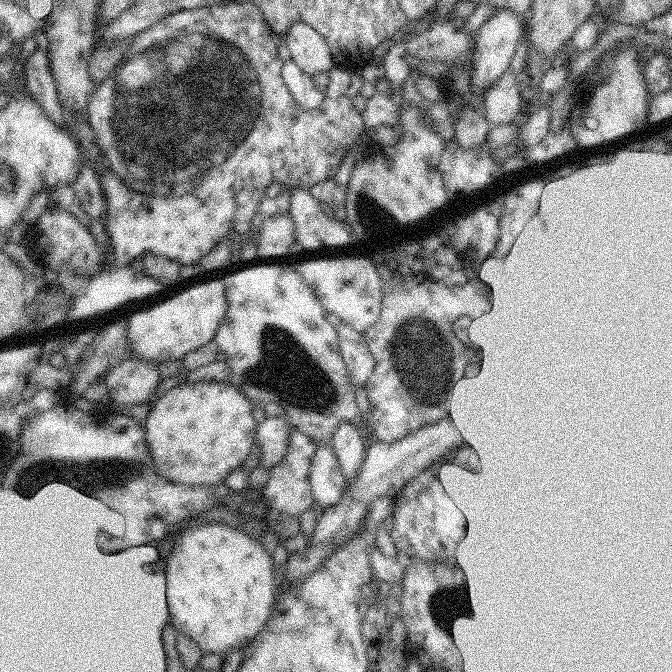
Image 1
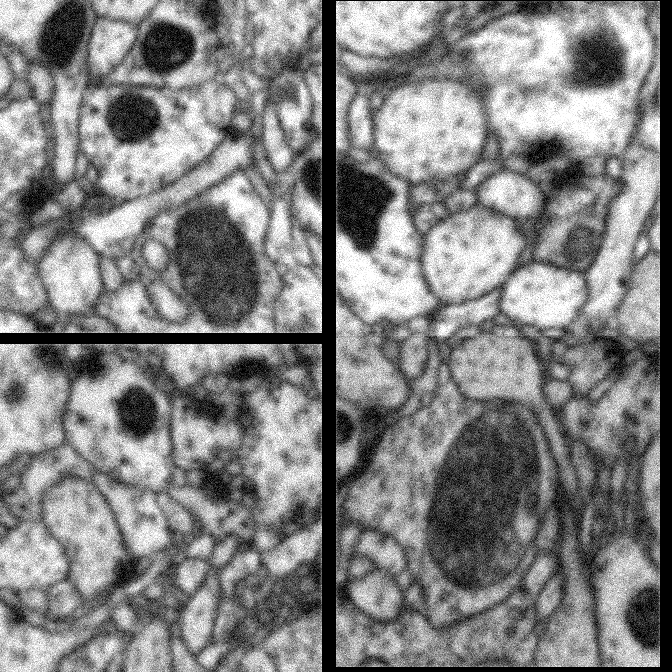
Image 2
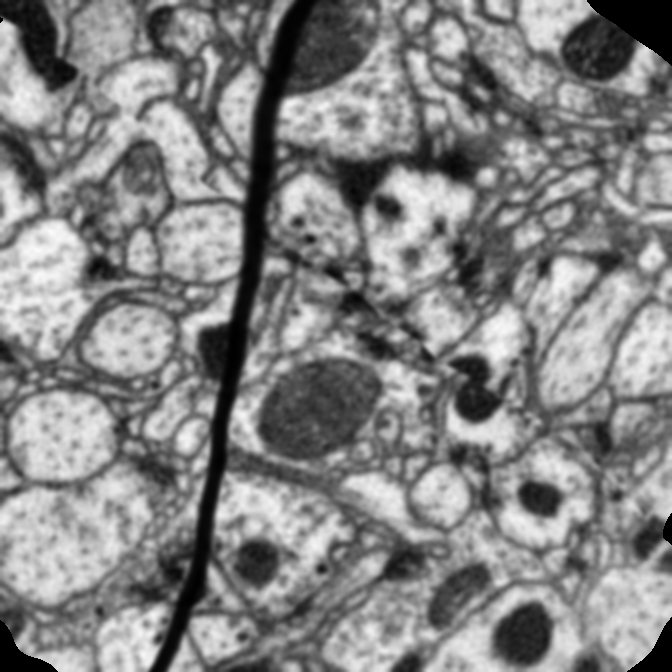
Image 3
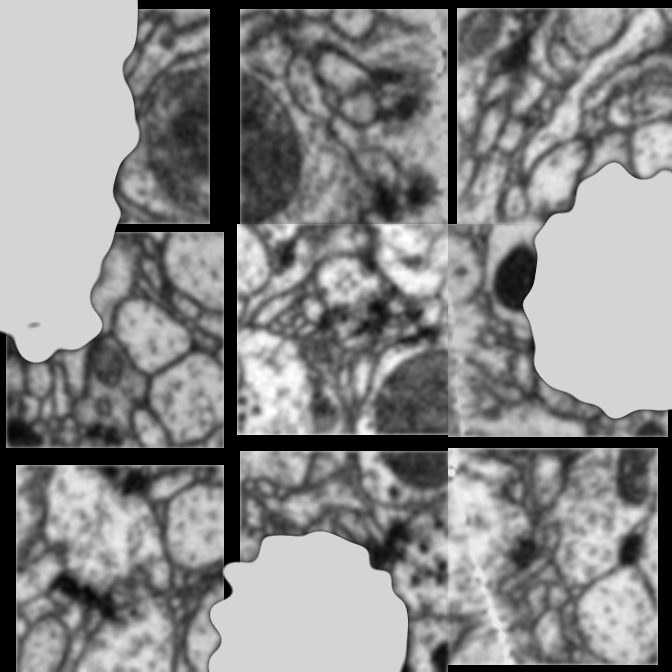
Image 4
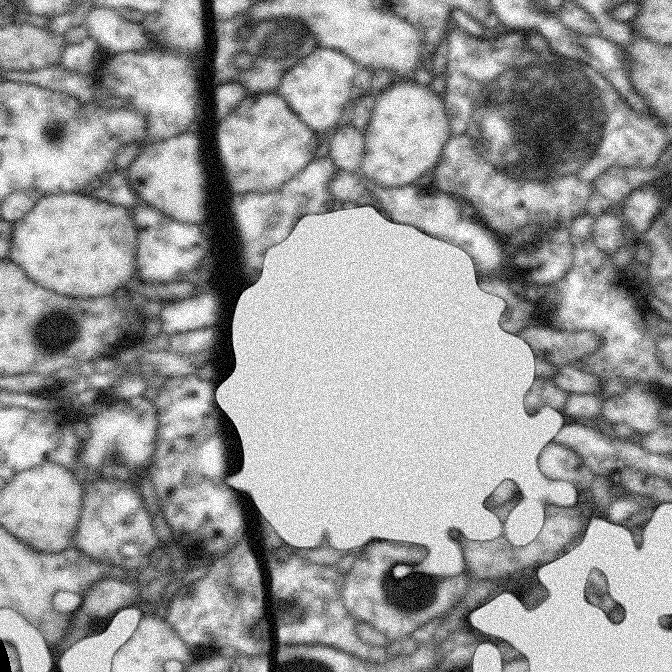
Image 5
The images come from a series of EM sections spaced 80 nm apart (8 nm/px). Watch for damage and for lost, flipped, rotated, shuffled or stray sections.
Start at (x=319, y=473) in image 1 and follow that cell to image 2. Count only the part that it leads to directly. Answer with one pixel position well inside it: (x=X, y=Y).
(x=293, y=122)

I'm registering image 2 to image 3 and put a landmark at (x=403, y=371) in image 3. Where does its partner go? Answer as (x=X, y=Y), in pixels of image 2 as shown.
(x=208, y=373)

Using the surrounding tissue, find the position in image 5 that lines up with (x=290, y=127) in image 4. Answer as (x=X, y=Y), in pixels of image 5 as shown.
(x=570, y=174)

